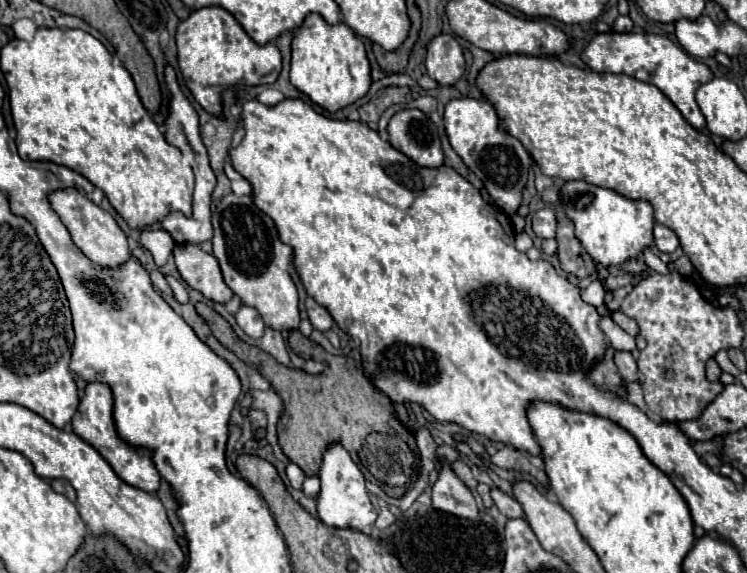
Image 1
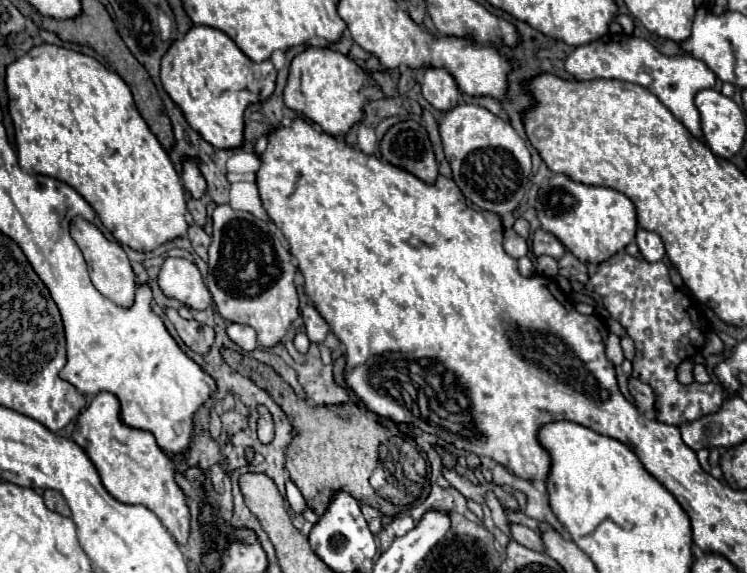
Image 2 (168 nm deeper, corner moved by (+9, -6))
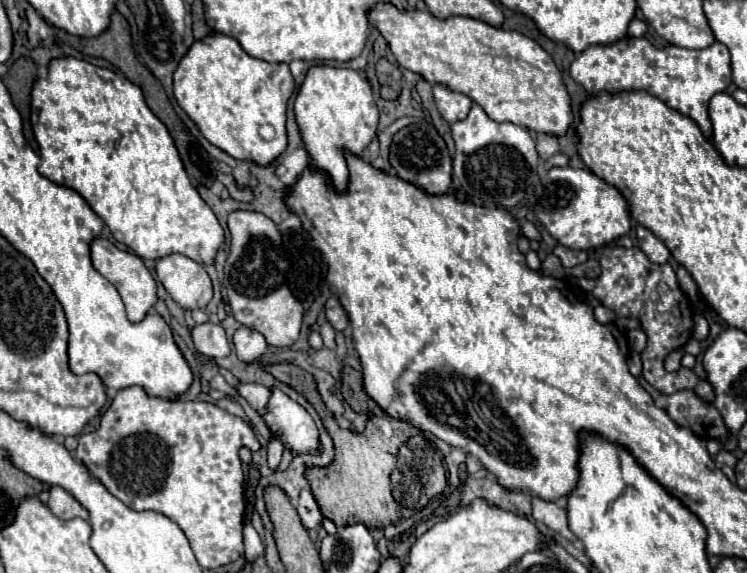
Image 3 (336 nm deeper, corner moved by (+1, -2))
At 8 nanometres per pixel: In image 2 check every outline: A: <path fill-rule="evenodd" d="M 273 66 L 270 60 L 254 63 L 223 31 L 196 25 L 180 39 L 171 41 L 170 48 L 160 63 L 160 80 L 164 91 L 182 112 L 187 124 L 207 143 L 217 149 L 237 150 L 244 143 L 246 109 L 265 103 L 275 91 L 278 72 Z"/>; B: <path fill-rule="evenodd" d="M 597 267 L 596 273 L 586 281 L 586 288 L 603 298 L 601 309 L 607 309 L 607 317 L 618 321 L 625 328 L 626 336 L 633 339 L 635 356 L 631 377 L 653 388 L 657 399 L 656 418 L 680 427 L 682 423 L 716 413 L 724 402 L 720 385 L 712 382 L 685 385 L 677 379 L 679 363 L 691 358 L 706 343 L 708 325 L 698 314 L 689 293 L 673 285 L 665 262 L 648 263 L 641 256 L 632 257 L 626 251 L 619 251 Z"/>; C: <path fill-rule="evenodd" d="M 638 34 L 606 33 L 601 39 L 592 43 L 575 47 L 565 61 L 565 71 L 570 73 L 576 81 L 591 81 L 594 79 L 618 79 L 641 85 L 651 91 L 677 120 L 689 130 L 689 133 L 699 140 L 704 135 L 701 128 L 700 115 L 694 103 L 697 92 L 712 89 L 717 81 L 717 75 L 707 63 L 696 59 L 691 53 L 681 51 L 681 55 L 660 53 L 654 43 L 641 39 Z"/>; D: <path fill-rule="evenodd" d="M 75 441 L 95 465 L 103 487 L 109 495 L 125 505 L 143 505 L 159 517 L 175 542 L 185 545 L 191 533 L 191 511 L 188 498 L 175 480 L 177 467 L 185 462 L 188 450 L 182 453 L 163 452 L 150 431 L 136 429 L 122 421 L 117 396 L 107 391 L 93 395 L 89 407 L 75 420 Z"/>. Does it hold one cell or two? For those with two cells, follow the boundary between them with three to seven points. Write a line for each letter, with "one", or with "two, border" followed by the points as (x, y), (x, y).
A: one
B: one
C: one
D: one

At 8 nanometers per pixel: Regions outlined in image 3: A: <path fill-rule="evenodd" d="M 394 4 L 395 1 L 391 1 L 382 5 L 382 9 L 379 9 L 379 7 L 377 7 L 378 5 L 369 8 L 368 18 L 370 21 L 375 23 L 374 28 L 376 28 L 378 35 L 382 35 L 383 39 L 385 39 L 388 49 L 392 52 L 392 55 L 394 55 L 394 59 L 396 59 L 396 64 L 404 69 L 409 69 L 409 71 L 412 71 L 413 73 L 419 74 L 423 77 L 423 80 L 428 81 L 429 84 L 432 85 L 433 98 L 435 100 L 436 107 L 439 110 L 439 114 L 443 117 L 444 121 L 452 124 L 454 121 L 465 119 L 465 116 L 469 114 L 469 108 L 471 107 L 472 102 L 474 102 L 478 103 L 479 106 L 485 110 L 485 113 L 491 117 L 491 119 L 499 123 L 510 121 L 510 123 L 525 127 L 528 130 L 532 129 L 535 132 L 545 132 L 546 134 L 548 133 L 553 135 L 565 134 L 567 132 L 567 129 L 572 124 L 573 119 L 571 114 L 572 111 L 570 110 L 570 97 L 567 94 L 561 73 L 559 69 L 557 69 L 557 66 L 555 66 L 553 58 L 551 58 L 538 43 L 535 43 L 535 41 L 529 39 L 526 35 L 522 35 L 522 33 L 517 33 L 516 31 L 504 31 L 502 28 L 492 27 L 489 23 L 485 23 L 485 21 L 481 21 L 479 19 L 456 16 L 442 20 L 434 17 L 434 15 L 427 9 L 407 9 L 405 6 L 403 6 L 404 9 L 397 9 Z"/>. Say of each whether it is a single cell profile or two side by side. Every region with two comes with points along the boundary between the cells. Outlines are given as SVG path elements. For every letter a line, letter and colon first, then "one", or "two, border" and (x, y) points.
A: two, border (432, 86), (436, 83), (443, 84), (448, 88), (463, 92), (472, 101)

